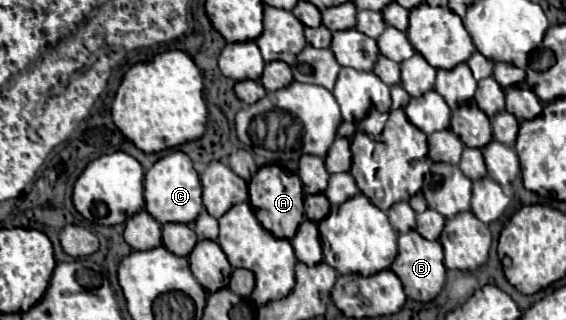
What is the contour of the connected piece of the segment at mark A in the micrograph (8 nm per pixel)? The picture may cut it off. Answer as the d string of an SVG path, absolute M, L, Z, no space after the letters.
M264 165L250 179L248 191L250 205L264 229L268 229L274 237L292 239L298 225L304 221L304 189L298 175L280 165Z

